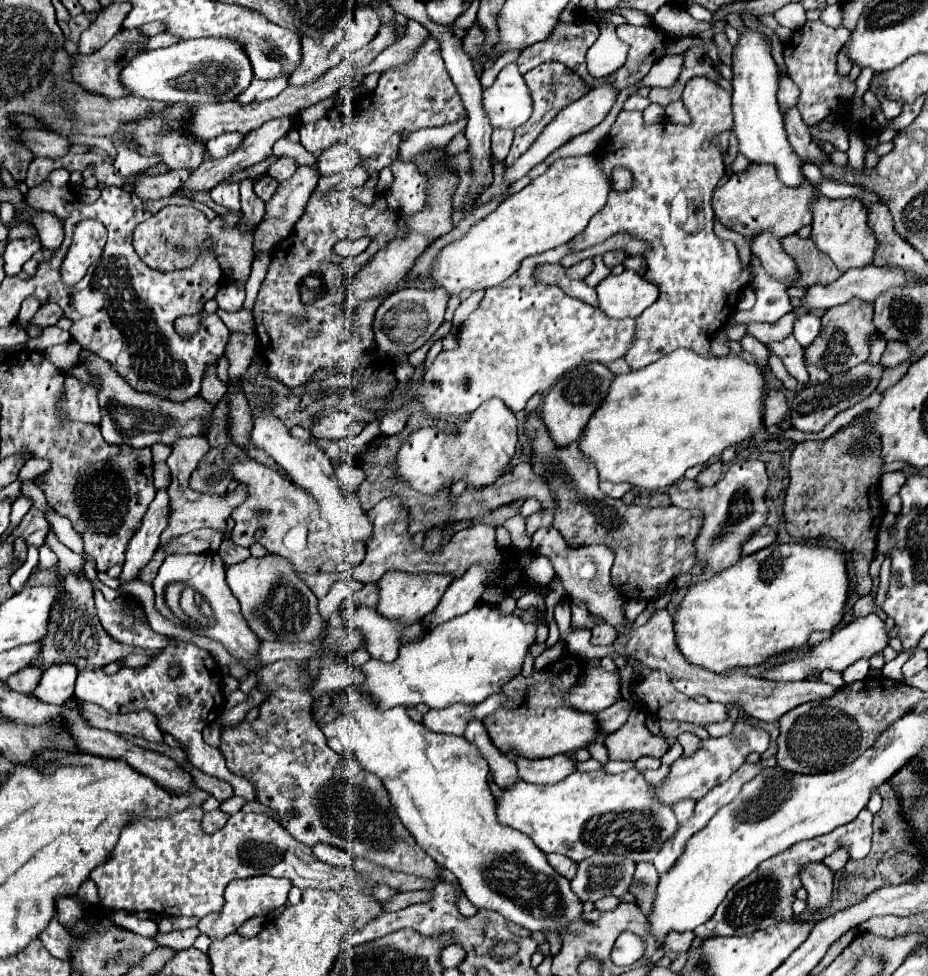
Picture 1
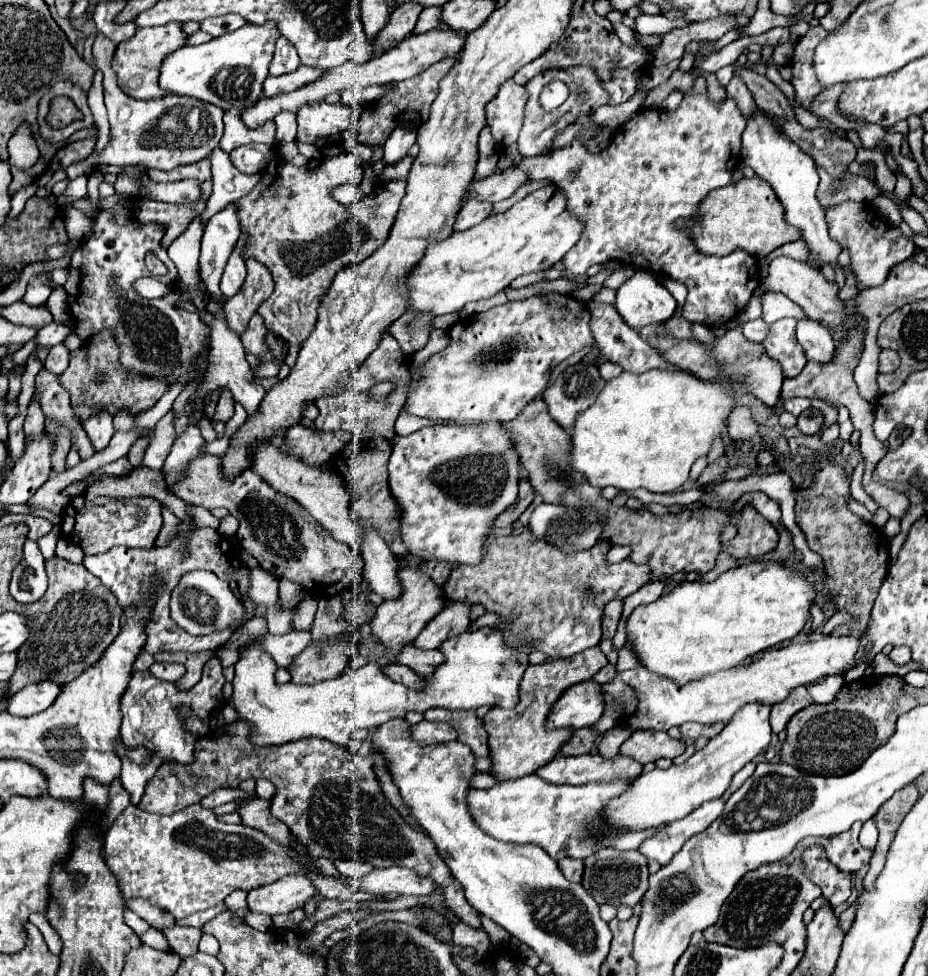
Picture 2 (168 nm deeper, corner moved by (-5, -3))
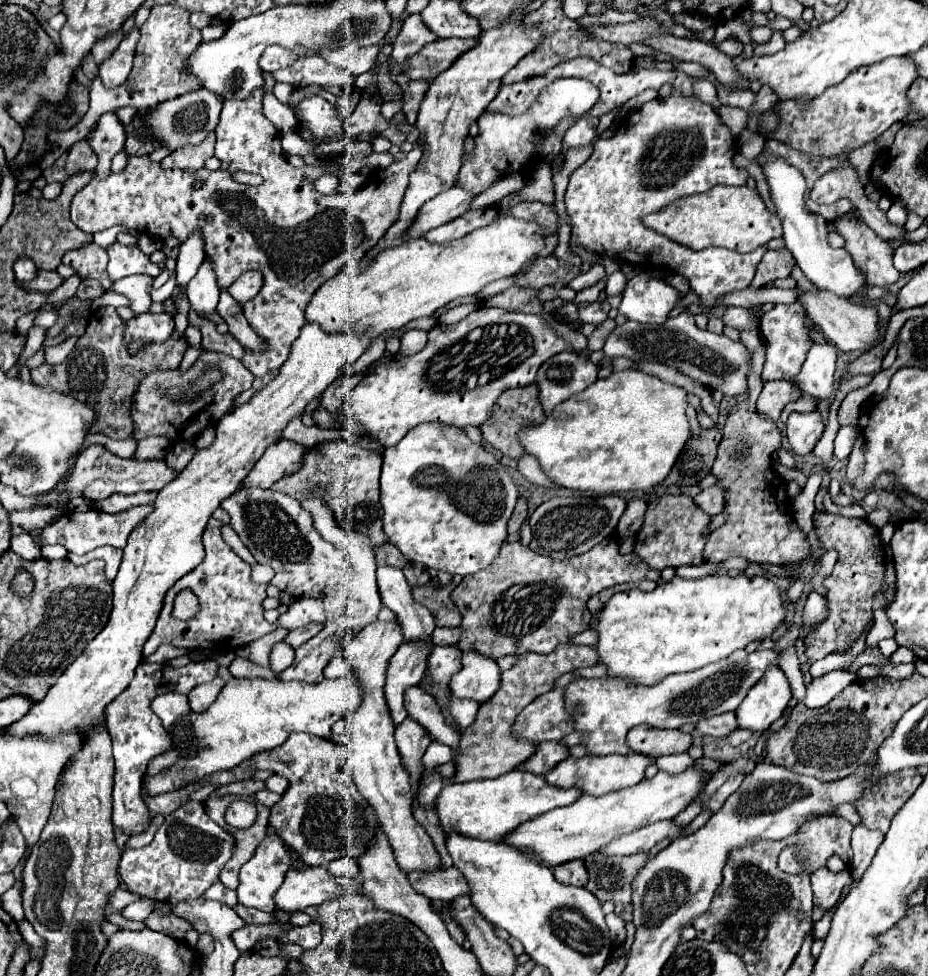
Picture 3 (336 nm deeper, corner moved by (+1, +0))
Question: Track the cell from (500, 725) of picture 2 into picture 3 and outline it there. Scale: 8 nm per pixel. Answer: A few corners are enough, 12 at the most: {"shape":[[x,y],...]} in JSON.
{"shape":[[592,646],[528,652],[462,732],[452,782],[498,778],[536,744],[510,736],[514,716],[576,668]]}

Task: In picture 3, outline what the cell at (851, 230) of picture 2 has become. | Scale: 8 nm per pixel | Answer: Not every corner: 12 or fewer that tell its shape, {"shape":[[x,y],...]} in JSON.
{"shape":[[856,212],[838,234],[868,286],[892,286],[892,248]]}

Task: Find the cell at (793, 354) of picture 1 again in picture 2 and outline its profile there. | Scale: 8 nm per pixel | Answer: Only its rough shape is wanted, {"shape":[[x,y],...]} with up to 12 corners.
{"shape":[[796,319],[770,325],[766,353],[796,377],[808,361],[796,341]]}

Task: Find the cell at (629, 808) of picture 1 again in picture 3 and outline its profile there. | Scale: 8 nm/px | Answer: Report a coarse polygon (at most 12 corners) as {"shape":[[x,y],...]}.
{"shape":[[508,772],[446,784],[444,834],[498,842],[578,790]]}

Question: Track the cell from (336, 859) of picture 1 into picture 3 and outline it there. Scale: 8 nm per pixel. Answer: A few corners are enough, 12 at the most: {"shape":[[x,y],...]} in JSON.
{"shape":[[350,856],[336,858],[328,870],[336,876],[358,876],[358,862]]}

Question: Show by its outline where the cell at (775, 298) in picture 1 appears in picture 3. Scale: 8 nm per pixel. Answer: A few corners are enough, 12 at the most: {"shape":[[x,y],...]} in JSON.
{"shape":[[812,344],[794,384],[810,396],[834,394],[836,348]]}

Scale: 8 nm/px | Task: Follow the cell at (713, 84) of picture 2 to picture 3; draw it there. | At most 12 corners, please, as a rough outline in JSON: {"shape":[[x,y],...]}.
{"shape":[[720,108],[720,118],[734,138],[746,128],[748,112],[742,108]]}

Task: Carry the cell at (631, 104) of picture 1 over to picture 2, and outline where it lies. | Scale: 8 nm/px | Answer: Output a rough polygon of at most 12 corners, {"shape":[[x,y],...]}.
{"shape":[[640,91],[620,105],[602,105],[594,111],[600,125],[624,125],[644,107]]}

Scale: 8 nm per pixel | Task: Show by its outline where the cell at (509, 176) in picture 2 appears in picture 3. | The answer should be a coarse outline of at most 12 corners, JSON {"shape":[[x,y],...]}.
{"shape":[[454,186],[418,210],[408,236],[420,238],[462,216],[472,196]]}

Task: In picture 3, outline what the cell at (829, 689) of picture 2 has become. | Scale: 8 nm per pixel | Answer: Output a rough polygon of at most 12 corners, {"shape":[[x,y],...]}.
{"shape":[[828,672],[808,686],[802,704],[822,708],[842,692],[856,674]]}

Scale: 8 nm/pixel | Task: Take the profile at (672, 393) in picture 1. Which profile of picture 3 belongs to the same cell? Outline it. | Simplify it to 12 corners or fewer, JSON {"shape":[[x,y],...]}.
{"shape":[[612,372],[518,432],[560,488],[650,490],[686,390]]}

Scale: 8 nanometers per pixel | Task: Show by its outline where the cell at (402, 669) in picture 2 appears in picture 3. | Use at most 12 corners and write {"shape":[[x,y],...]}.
{"shape":[[420,686],[408,688],[404,708],[434,742],[458,746],[460,732]]}

